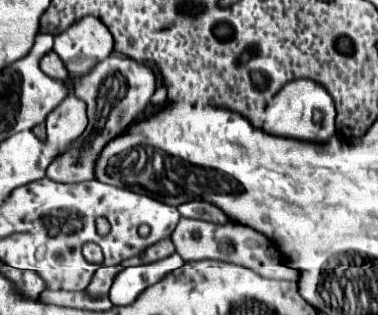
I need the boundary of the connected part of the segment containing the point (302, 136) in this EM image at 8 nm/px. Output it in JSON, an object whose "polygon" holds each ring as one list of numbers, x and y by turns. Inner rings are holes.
{"polygon":[[293,80,285,84,279,94,267,106,267,116,263,122,263,132,275,134,281,138,295,138,301,142,327,142,335,134,335,106,327,90,313,80],[319,110,323,120,319,124,313,122,313,112]]}

